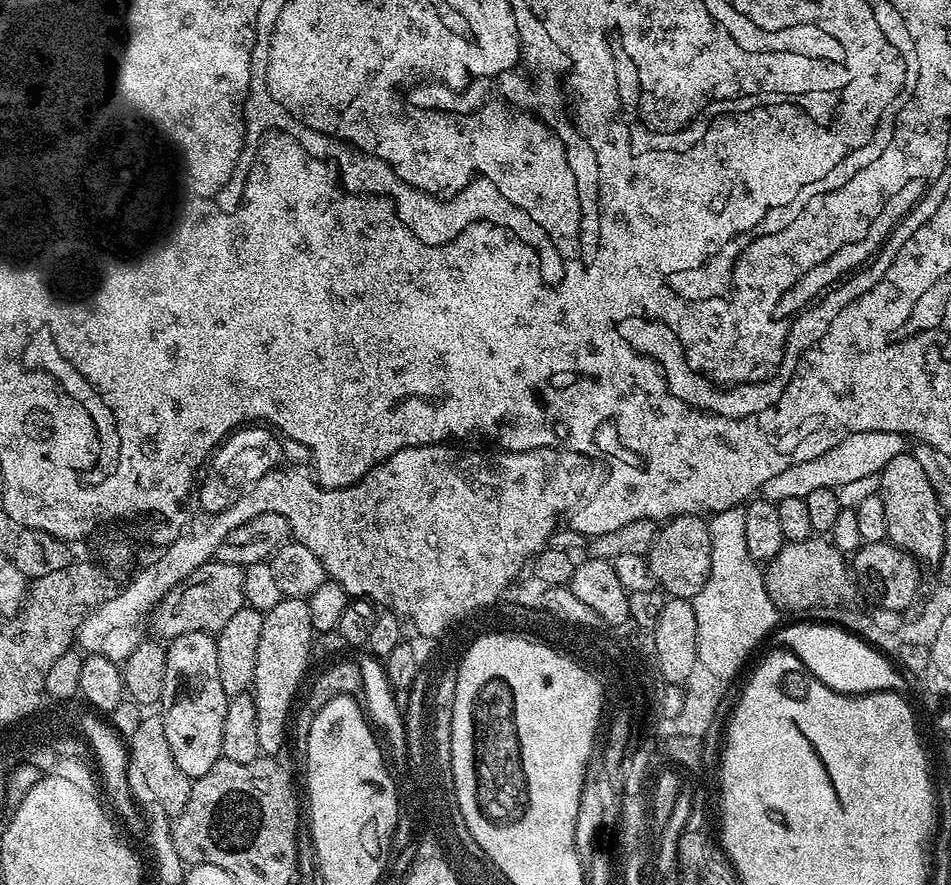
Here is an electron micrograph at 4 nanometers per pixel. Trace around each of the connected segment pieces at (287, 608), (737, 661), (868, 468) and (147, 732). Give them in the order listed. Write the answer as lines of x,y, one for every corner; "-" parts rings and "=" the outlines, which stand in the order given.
289,596
264,613
262,634
258,638
258,666
250,689
258,710
258,746
265,757
272,758
284,748
288,736
288,715
296,700
296,691
312,660
312,623
307,599
=
743,507
715,513
708,520
710,530
710,574
706,586
692,600
698,618
698,663
713,673
741,671
748,655
764,635
777,627
777,601
768,592
764,572
746,550
746,514
=
866,430
858,434
850,434
838,442
826,454
818,454
818,458
810,458
810,462
798,462
798,466
790,466
779,474
774,474
770,482
762,489
765,500
778,501
782,498
802,498
809,496
814,490
835,488
844,490
847,484
860,484
863,480
879,477
880,472
890,462
890,458
898,458
906,450
905,437
898,432
883,432
882,430
=
146,714
133,736
127,737
126,745
129,756
129,788
133,794
139,793
140,779
146,786
145,793
154,798
154,803
161,805
172,818
186,806
190,798
193,777
187,776
174,762
174,754
170,754
170,742
166,742
166,726
163,715

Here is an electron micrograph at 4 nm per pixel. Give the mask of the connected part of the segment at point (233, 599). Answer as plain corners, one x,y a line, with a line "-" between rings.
213,558
194,569
177,588
166,594
150,617
150,628
160,638
181,636
187,632
215,634
245,606
244,568
234,566
224,558

